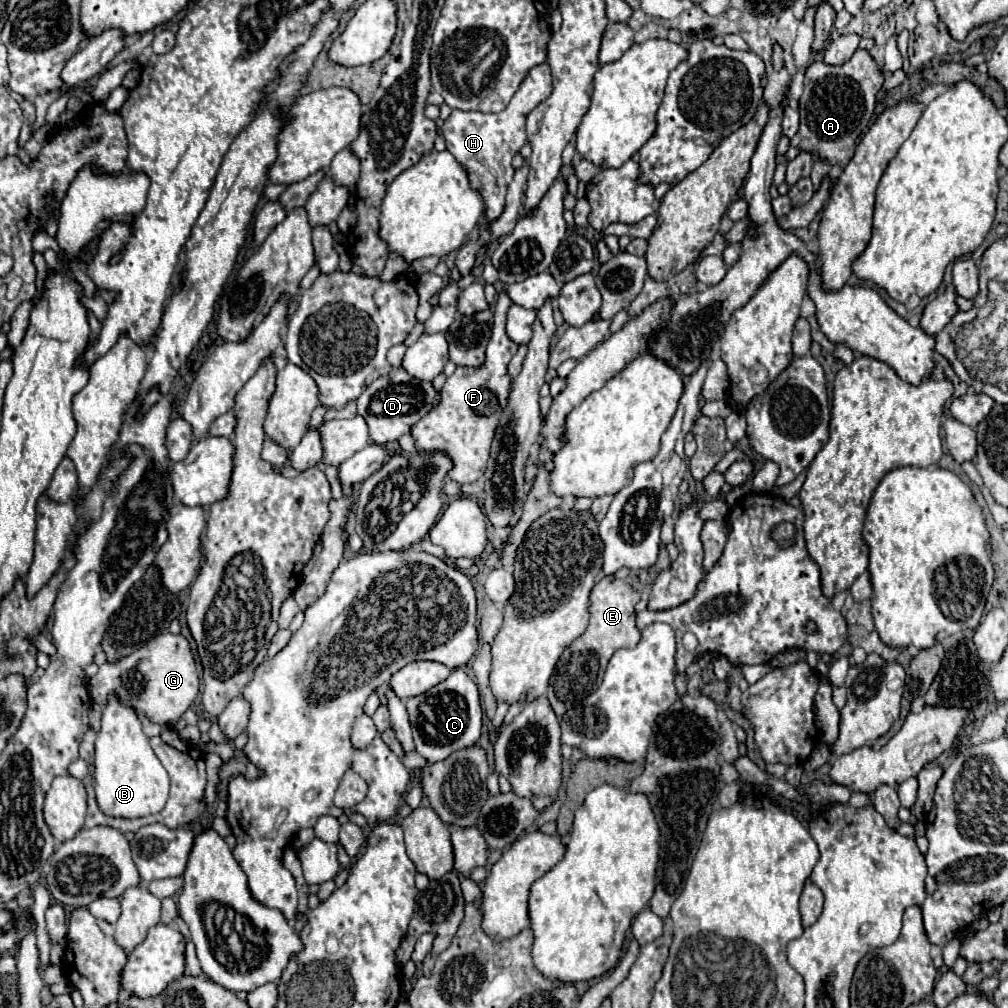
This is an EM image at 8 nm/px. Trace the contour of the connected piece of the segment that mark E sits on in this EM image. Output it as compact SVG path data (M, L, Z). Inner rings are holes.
M630 574L624 580L604 576L594 584L588 606L590 612L588 628L560 656L556 670L552 674L552 682L548 686L548 700L558 718L562 718L564 712L574 706L574 702L584 700L584 696L590 696L600 686L606 664L616 650L634 648L640 642L640 630L636 628L636 614L634 614L634 606L638 604L640 594L642 584L636 574Z

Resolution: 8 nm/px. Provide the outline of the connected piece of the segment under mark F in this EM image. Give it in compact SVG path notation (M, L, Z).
M500 292L494 306L492 336L486 348L484 364L480 364L480 368L458 366L440 392L442 394L440 404L432 412L428 412L428 416L418 420L410 430L416 442L416 450L426 450L426 452L438 450L452 460L452 470L448 472L448 478L458 484L468 484L484 476L484 468L490 456L492 436L496 432L496 424L500 424L500 412L504 410L504 404L508 404L508 392L512 390L512 378L508 376L508 362L518 350L518 346L506 336L504 330L506 306L510 304L512 300L504 292Z

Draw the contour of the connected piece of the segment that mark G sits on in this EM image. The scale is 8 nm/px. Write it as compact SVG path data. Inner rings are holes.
M162 632L116 664L102 664L96 676L88 680L88 692L96 704L104 706L108 694L114 692L124 706L134 708L138 714L144 714L158 724L176 722L194 702L198 688L200 678L190 644L182 634L172 632Z

